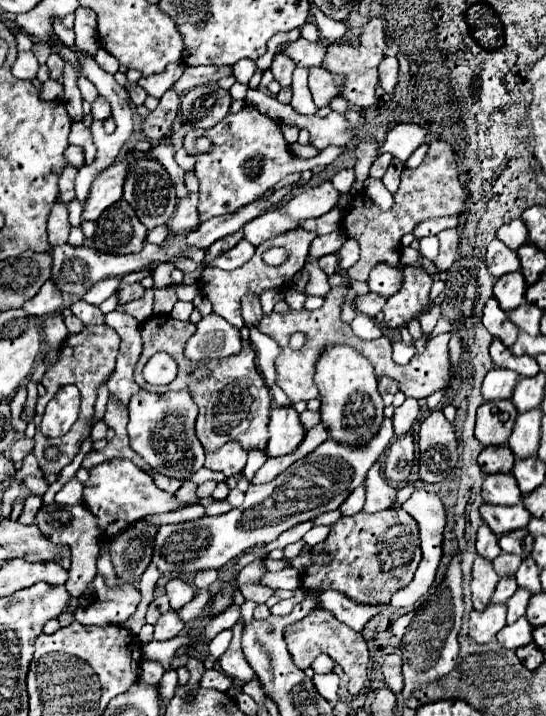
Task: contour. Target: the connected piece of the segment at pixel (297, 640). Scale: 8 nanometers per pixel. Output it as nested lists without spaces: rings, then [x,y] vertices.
[[[316,609],[310,615],[306,615],[302,621],[290,623],[284,629],[284,639],[288,643],[288,651],[292,655],[292,661],[300,669],[308,669],[312,665],[314,657],[324,653],[334,663],[338,663],[344,669],[344,673],[350,677],[350,683],[348,683],[350,695],[358,695],[362,691],[364,681],[366,681],[366,671],[368,671],[368,659],[370,659],[366,641],[364,641],[364,637],[360,633],[356,633],[350,627],[346,627],[344,623],[340,623],[330,611]]]

